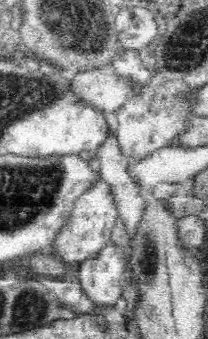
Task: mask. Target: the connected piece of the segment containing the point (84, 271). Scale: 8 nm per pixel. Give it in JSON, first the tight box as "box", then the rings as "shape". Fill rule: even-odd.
{"box":[78,242,127,320],"shape":[[[110,242],[98,251],[96,257],[78,262],[79,282],[89,299],[97,306],[106,306],[102,314],[115,320],[121,306],[123,277],[127,264],[124,247],[112,245]]]}

